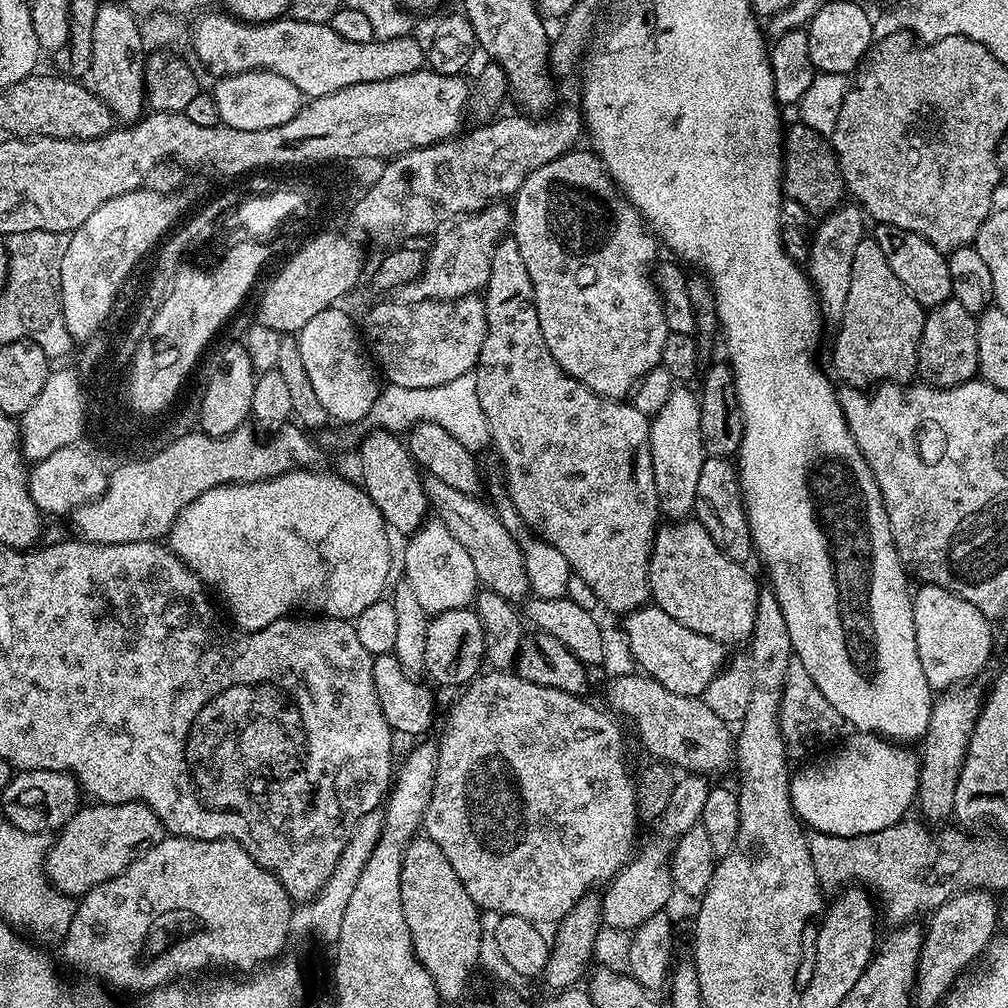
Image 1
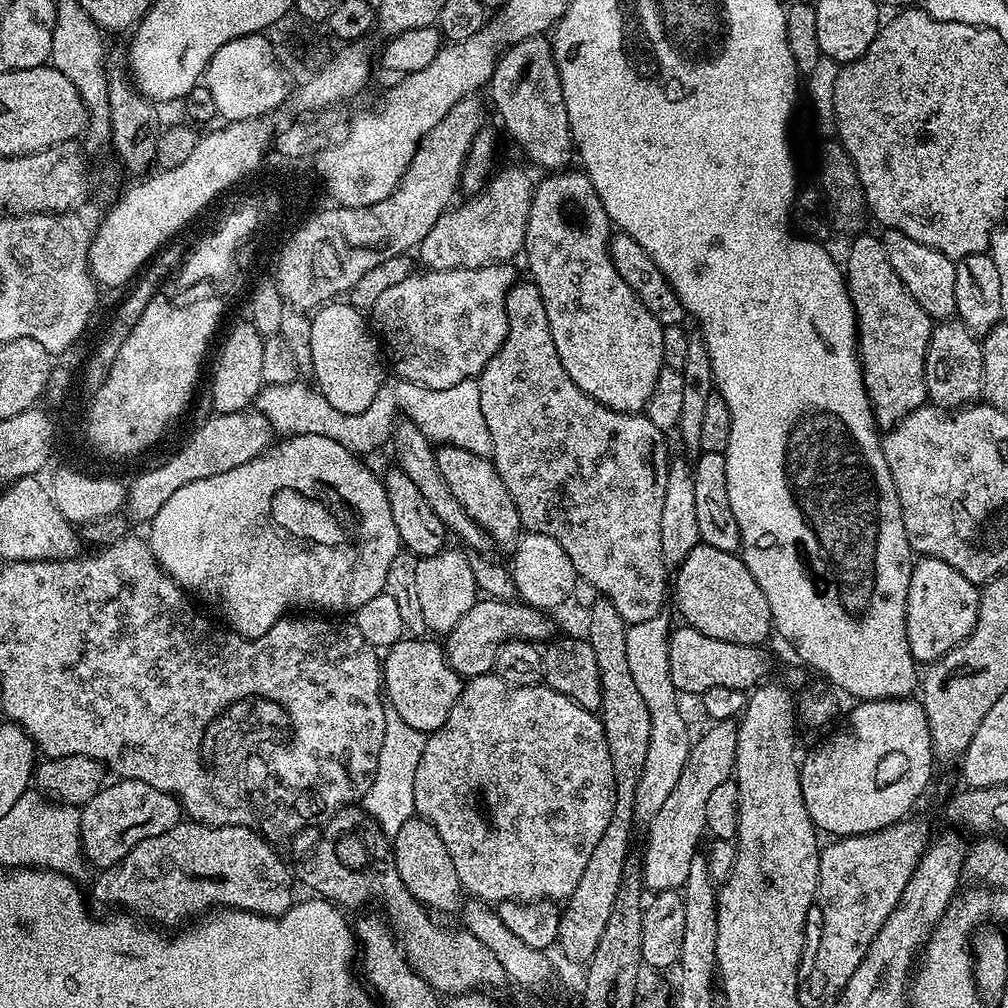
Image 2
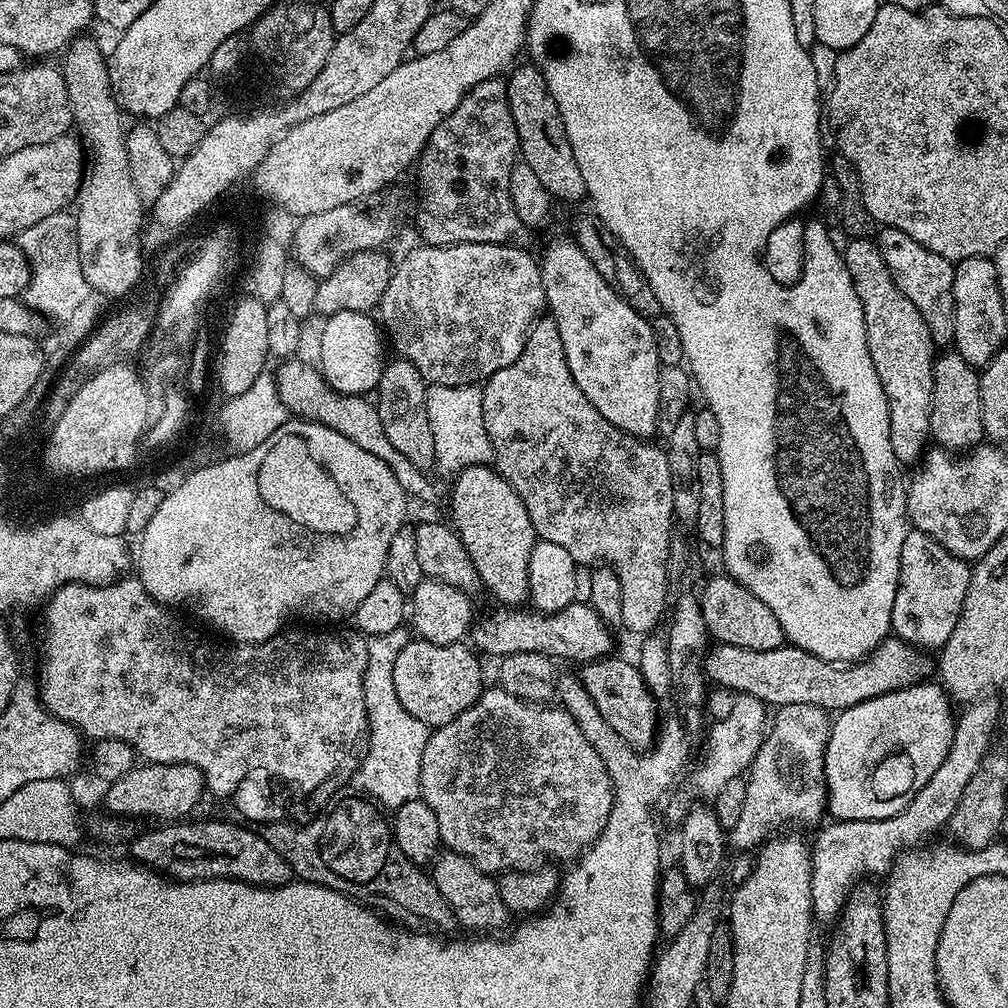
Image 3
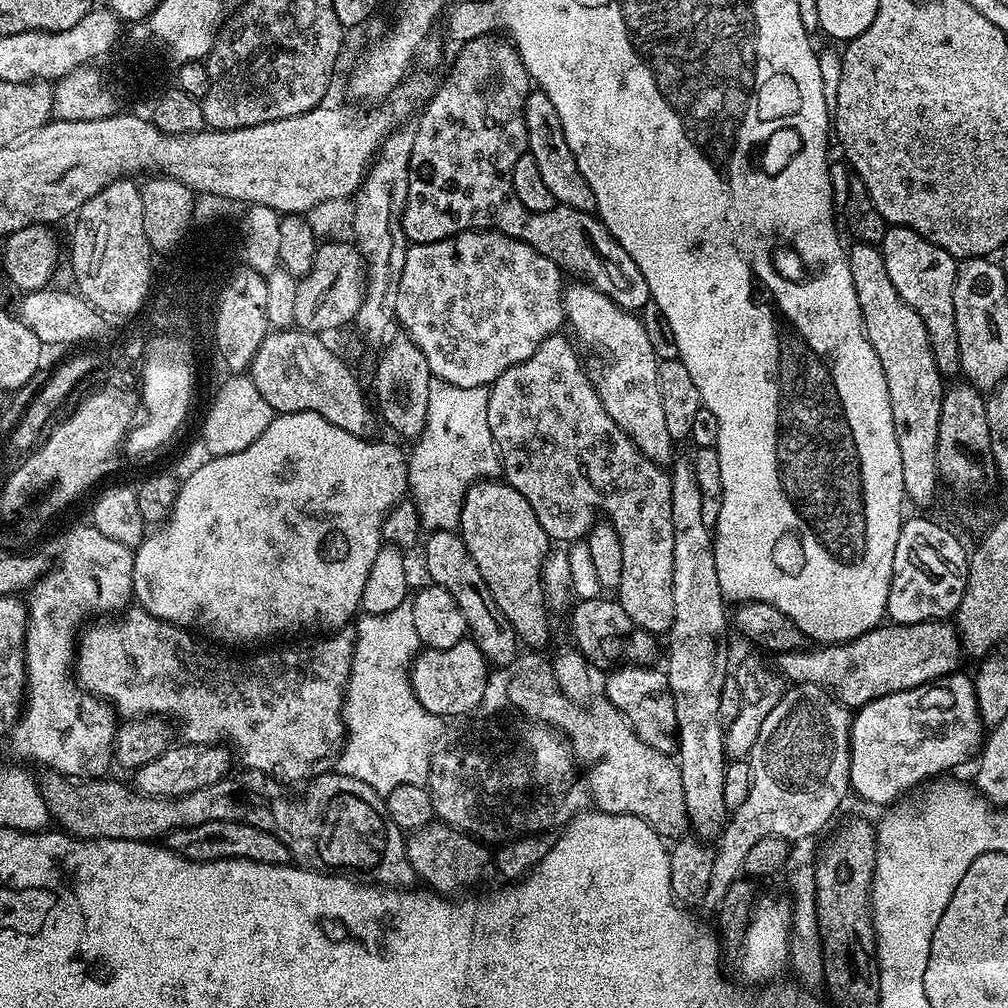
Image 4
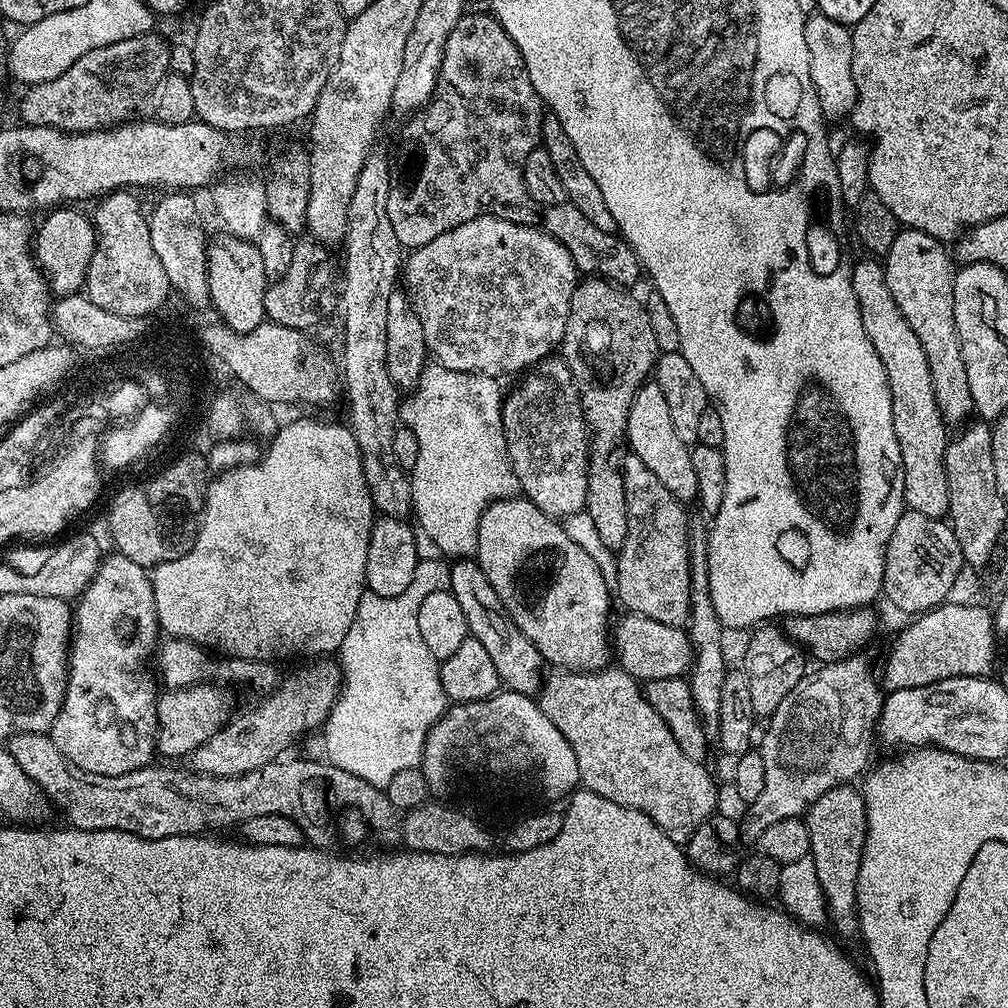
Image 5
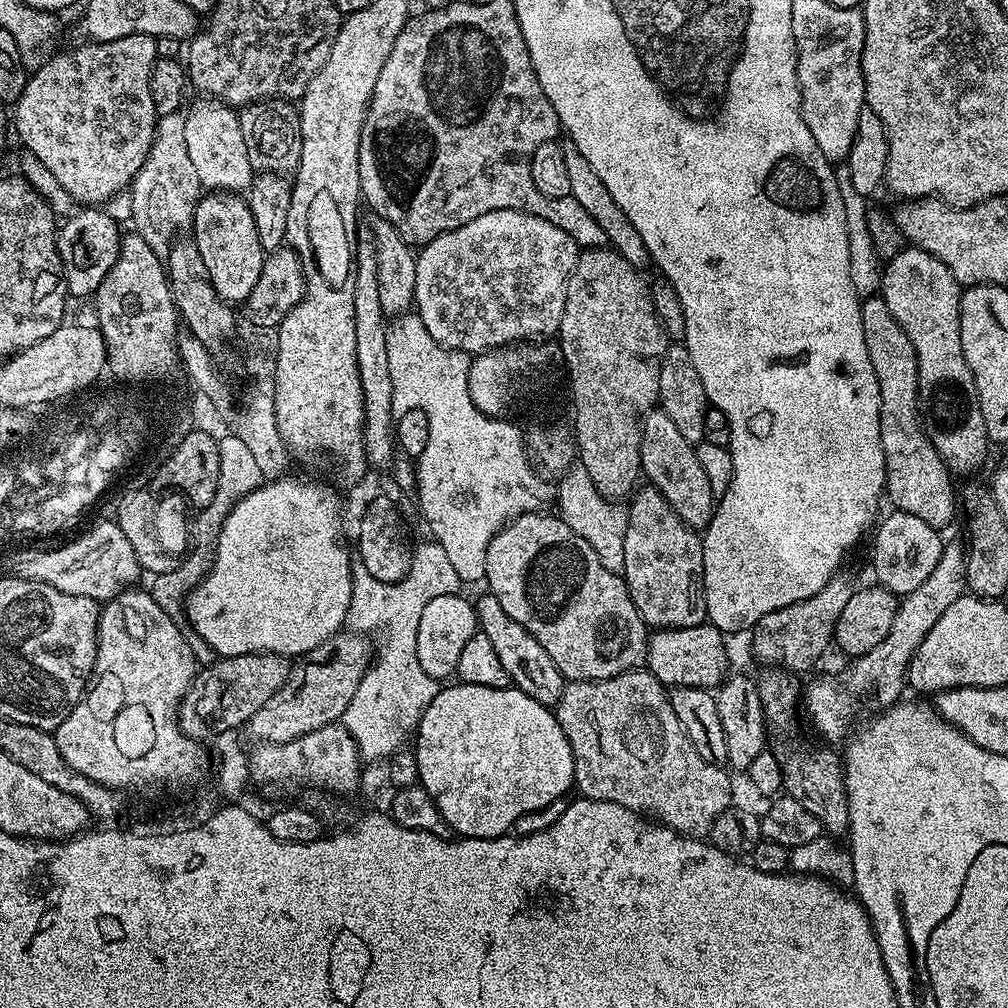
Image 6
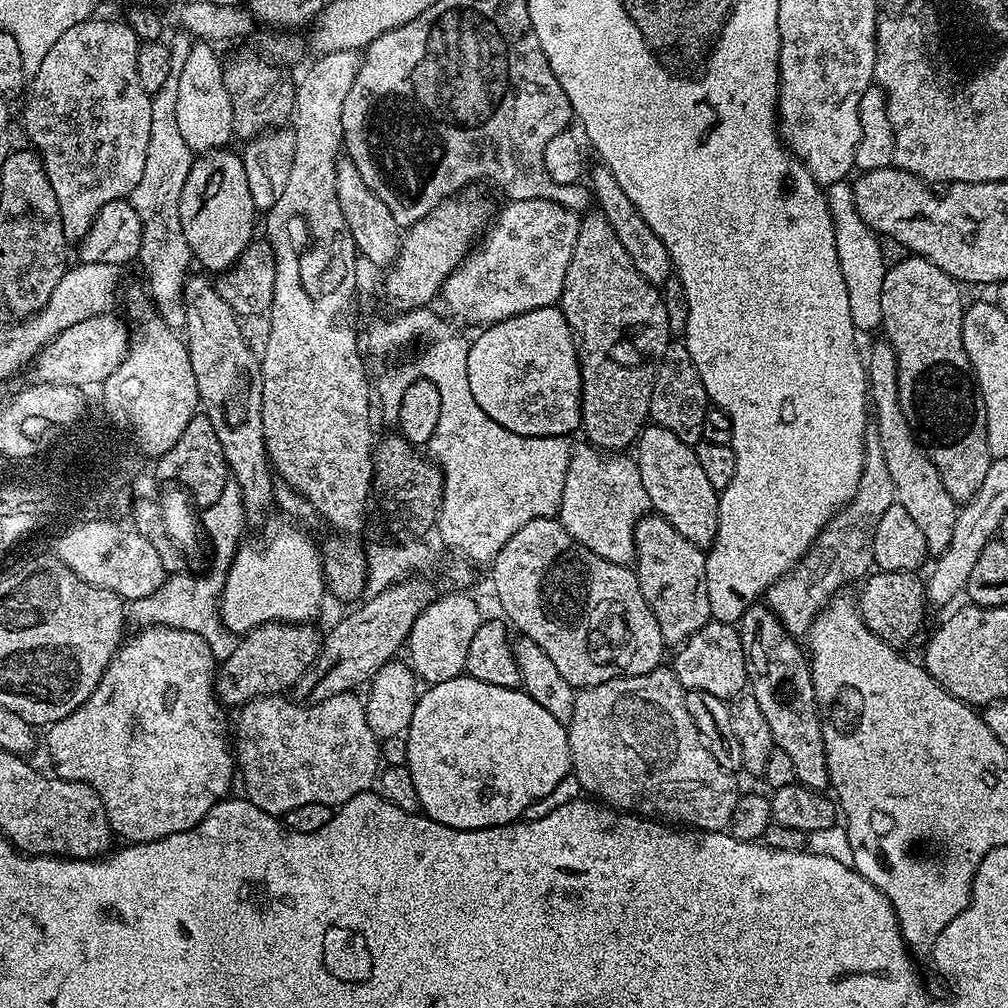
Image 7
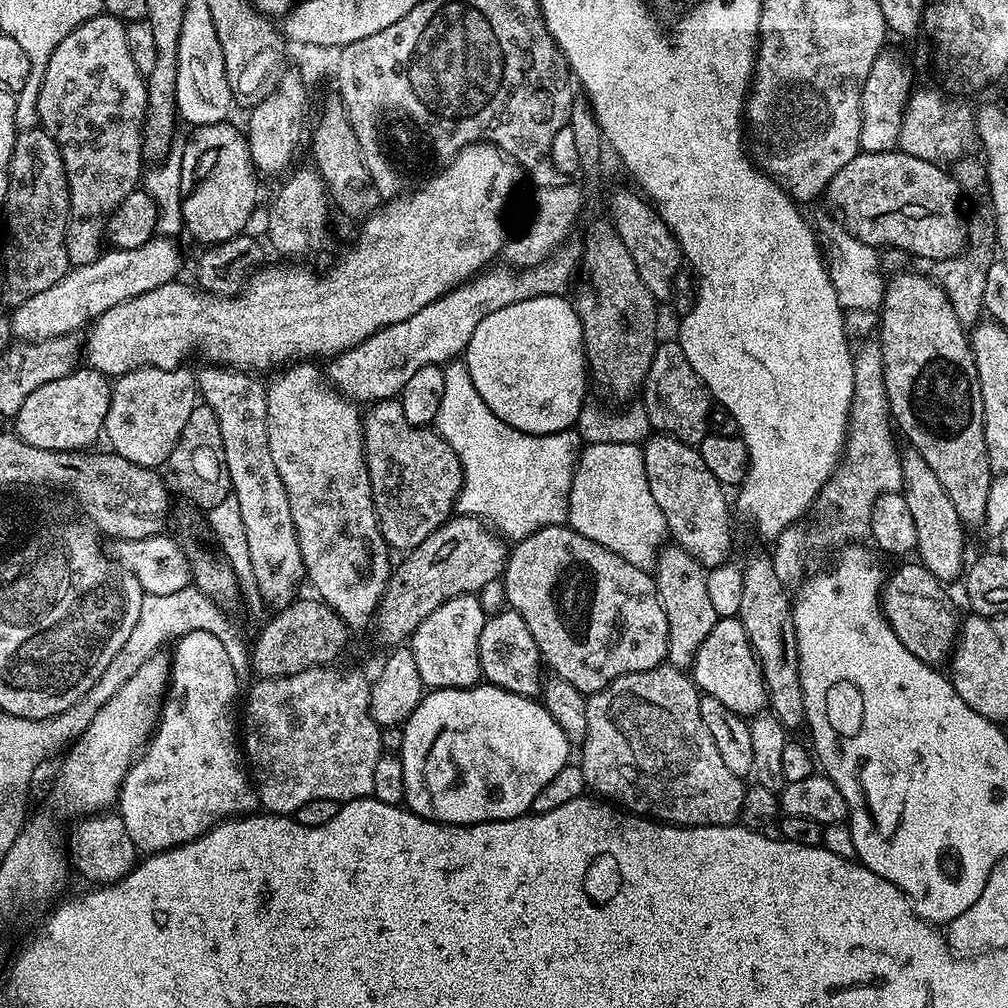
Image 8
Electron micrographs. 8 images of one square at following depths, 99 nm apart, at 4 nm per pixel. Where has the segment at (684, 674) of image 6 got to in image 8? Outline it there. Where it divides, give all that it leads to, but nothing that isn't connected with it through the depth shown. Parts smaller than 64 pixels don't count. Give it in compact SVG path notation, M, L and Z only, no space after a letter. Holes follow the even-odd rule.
M736 616L717 619L714 630L710 630L706 642L698 648L698 654L692 660L690 675L703 695L718 698L722 706L730 706L730 710L742 717L752 718L765 711L768 691L764 685L764 675L750 638Z

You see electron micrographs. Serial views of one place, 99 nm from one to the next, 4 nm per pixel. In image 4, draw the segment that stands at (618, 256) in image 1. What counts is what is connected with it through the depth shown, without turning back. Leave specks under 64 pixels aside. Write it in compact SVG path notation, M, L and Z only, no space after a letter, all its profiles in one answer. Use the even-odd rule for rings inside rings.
M572 283L564 289L566 324L569 329L572 327L571 335L581 349L596 344L596 361L593 362L592 368L590 367L590 379L596 385L596 393L602 406L606 406L606 414L614 418L617 426L632 439L634 446L643 456L661 466L671 465L674 459L674 441L670 430L666 430L666 410L662 410L662 394L658 390L658 361L650 346L650 338L646 338L643 319L624 308L619 308L609 296L599 292L591 284Z

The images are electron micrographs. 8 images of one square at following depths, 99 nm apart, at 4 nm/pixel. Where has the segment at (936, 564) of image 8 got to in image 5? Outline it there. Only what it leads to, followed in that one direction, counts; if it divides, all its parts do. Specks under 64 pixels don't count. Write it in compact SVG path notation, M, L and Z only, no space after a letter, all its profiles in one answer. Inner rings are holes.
M876 258L864 259L868 260L857 259L853 263L852 285L858 310L862 314L862 326L866 326L866 334L874 350L878 350L878 358L882 358L890 386L894 438L898 438L898 450L902 450L904 502L911 511L938 520L947 517L950 506L950 486L946 486L944 465L944 451L950 432L934 398L926 350L922 350L918 334L910 330L910 322L902 318L902 310L898 302L894 302L894 294L890 294L883 263Z

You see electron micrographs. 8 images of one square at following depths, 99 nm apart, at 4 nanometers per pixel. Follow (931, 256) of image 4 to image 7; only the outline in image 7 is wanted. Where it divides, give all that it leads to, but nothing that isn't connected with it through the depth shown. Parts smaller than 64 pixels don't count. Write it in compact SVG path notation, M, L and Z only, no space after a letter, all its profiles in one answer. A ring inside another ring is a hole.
M910 254L898 266L888 268L882 282L882 336L887 340L898 362L898 390L902 414L910 422L924 453L934 462L946 486L946 494L957 502L967 502L978 494L978 486L986 479L993 459L990 446L986 446L986 410L982 402L972 363L968 361L966 346L962 342L962 318L965 301L960 301L961 285L944 273L934 262L922 256Z

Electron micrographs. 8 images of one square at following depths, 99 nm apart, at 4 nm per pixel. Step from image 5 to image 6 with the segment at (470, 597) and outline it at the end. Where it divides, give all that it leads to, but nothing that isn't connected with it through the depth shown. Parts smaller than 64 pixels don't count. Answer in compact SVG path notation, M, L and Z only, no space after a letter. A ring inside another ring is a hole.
M484 594L480 601L478 599L475 601L474 607L479 631L484 632L486 638L490 638L499 661L502 662L502 666L506 666L509 681L520 692L525 692L540 704L555 706L564 692L566 681L558 666L554 666L550 654L546 654L546 650L538 646L538 638L534 638L534 634L518 626L518 622L514 622L514 618L510 618L510 614L502 610L502 602L498 602L496 596Z

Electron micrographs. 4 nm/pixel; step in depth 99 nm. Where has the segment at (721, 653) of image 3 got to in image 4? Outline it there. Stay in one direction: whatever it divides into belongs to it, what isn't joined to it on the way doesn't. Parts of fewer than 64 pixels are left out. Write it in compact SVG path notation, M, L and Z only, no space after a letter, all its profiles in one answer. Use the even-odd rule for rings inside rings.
M925 622L923 624L894 624L871 628L866 634L859 636L857 640L849 640L846 644L834 644L820 646L817 652L785 652L779 657L779 675L785 681L796 686L811 686L823 688L831 694L839 703L849 710L859 710L864 704L874 702L883 696L889 696L902 690L921 688L924 684L930 684L951 676L957 671L962 657L962 645L959 635L951 623Z

